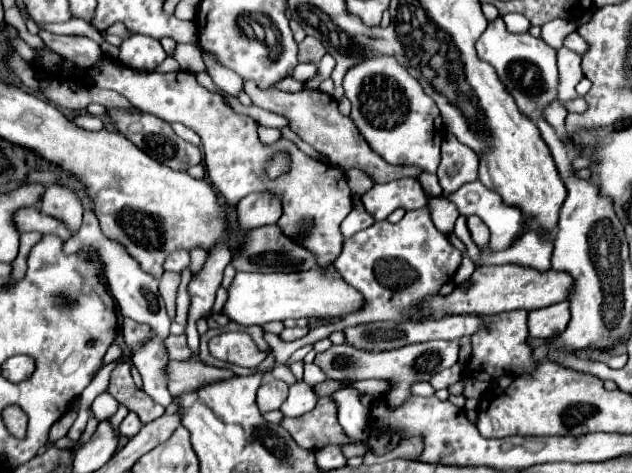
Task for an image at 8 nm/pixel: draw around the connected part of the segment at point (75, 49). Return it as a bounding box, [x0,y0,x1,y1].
[40,31,100,67]

